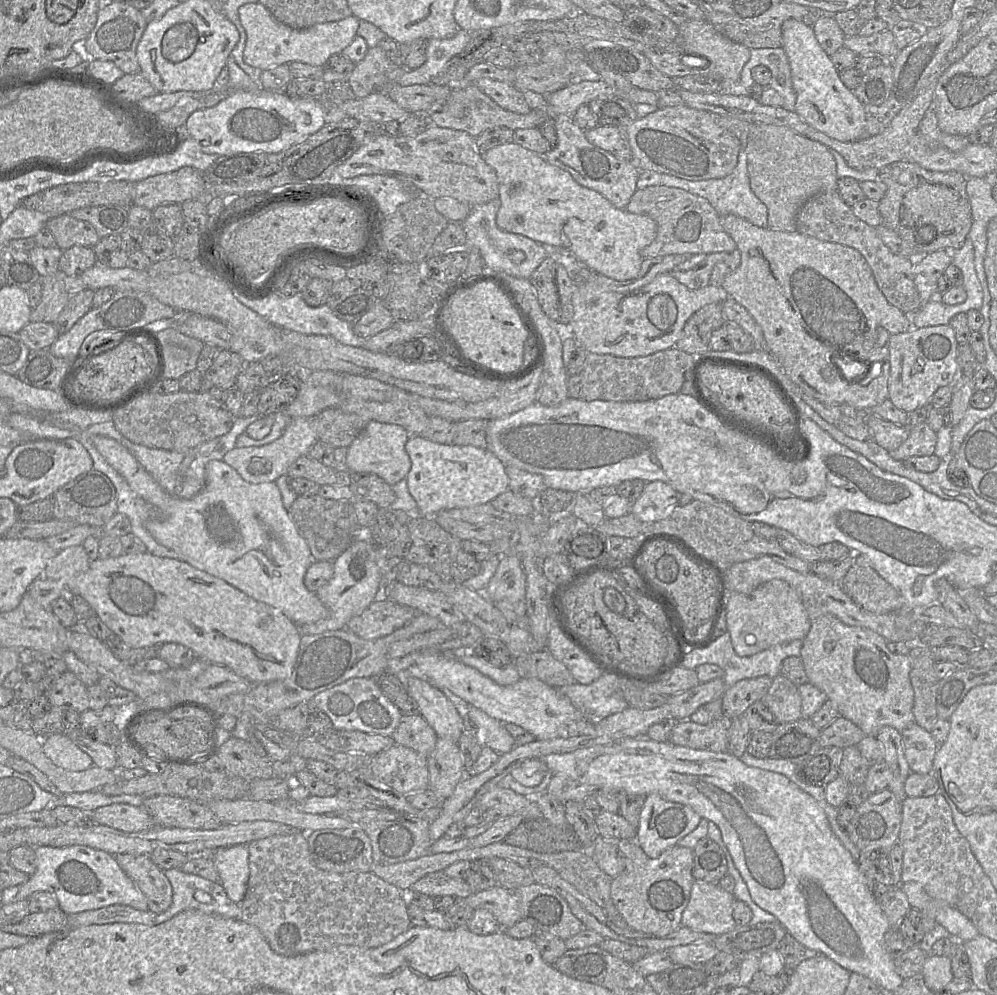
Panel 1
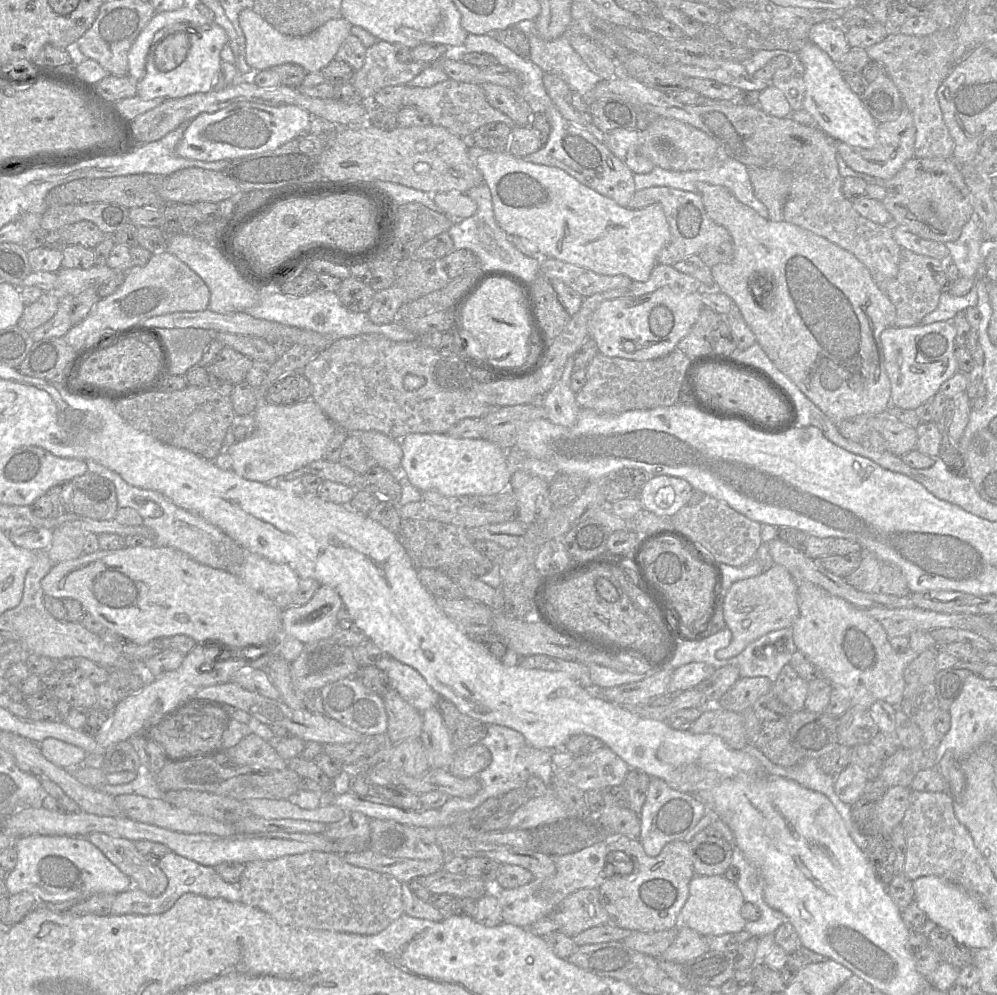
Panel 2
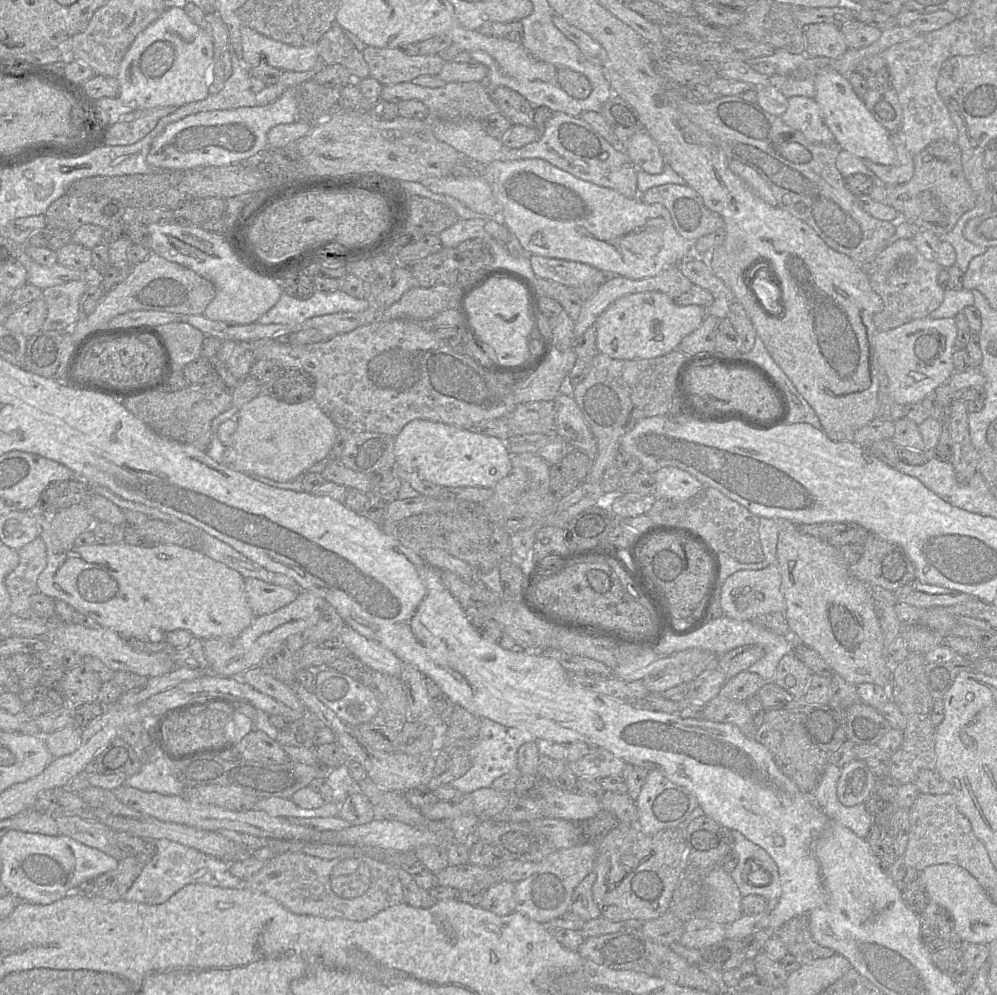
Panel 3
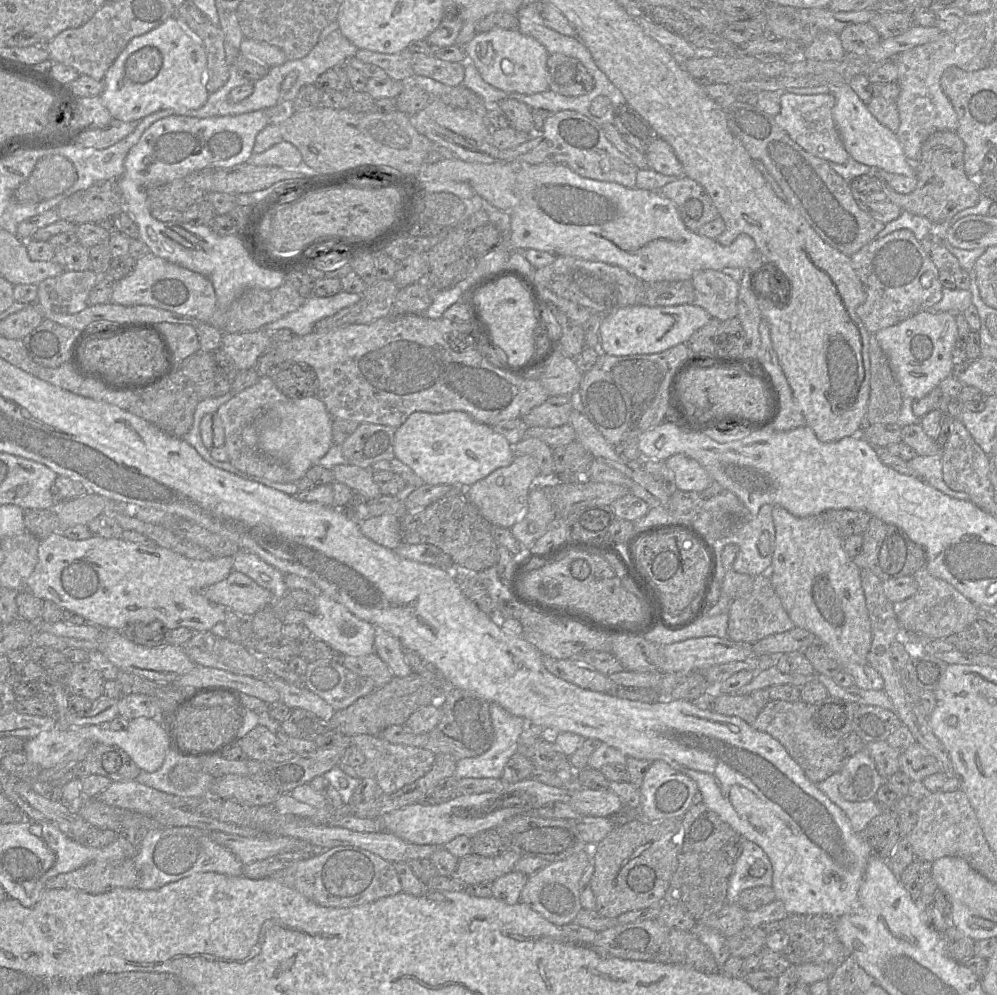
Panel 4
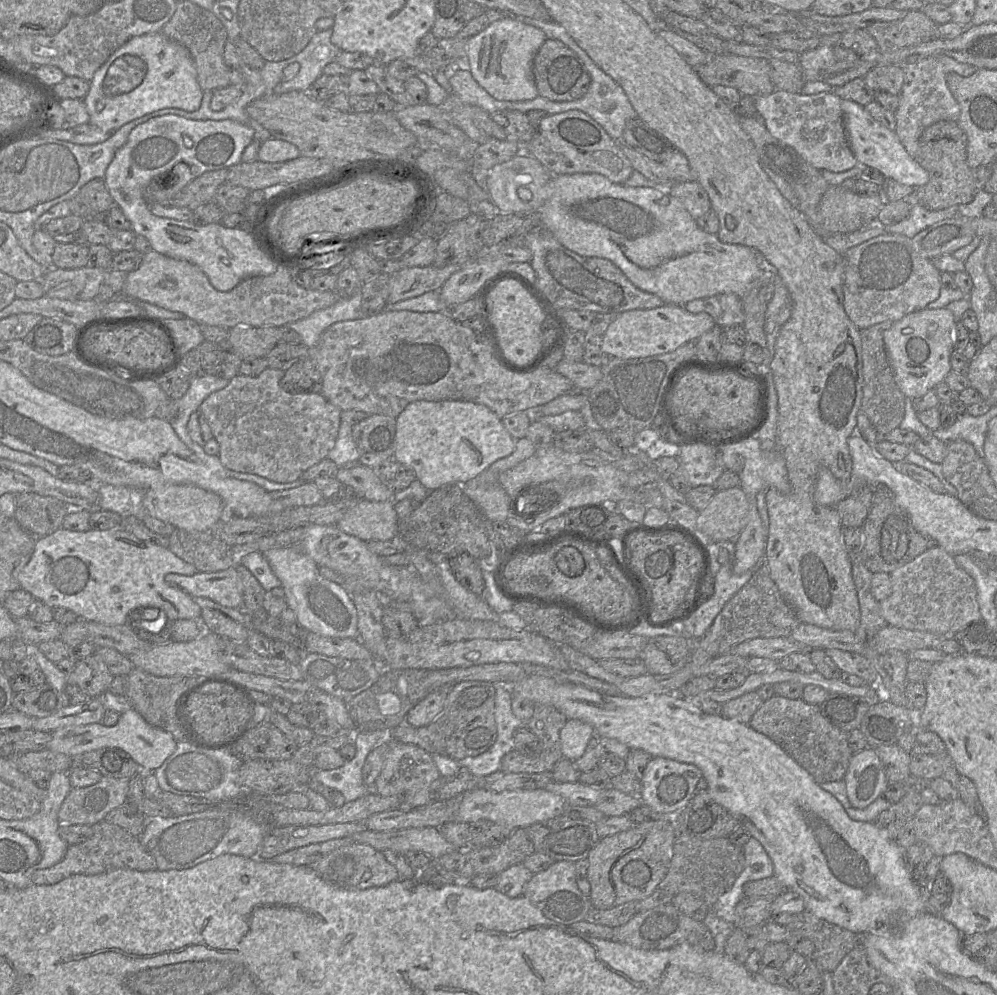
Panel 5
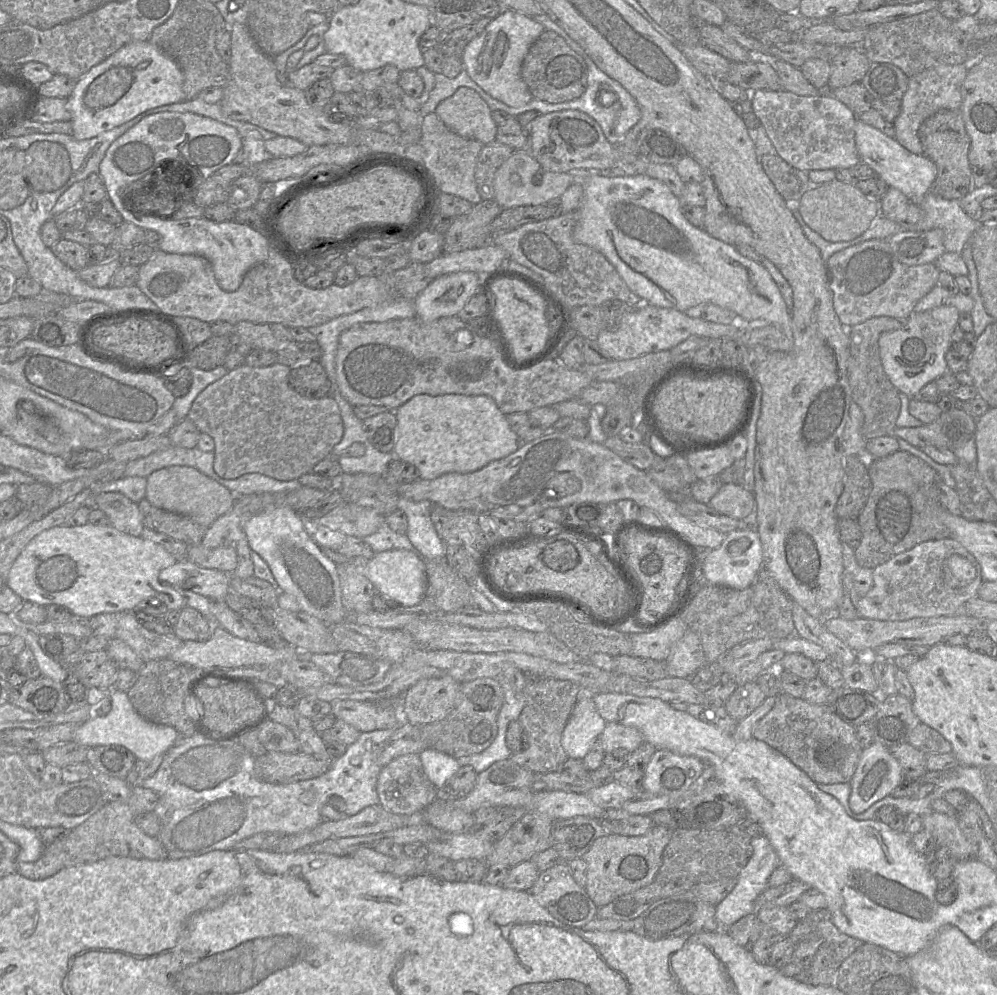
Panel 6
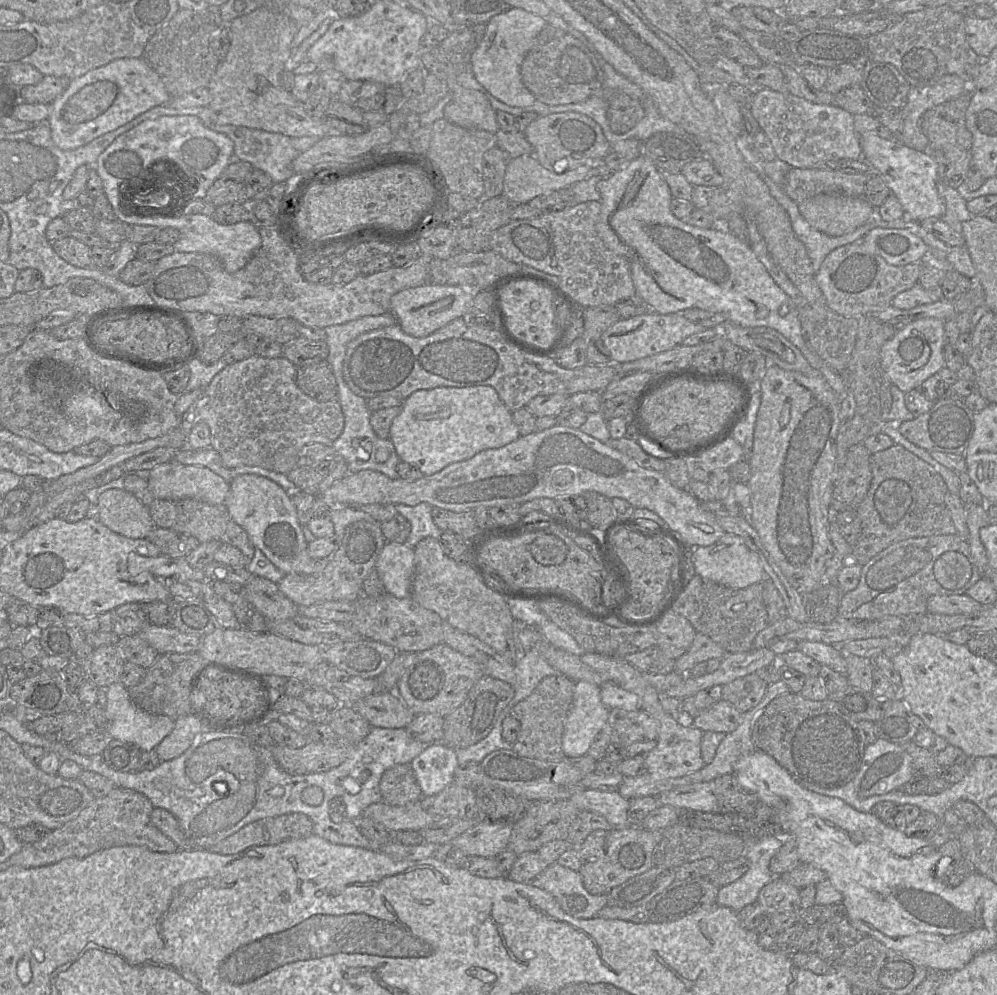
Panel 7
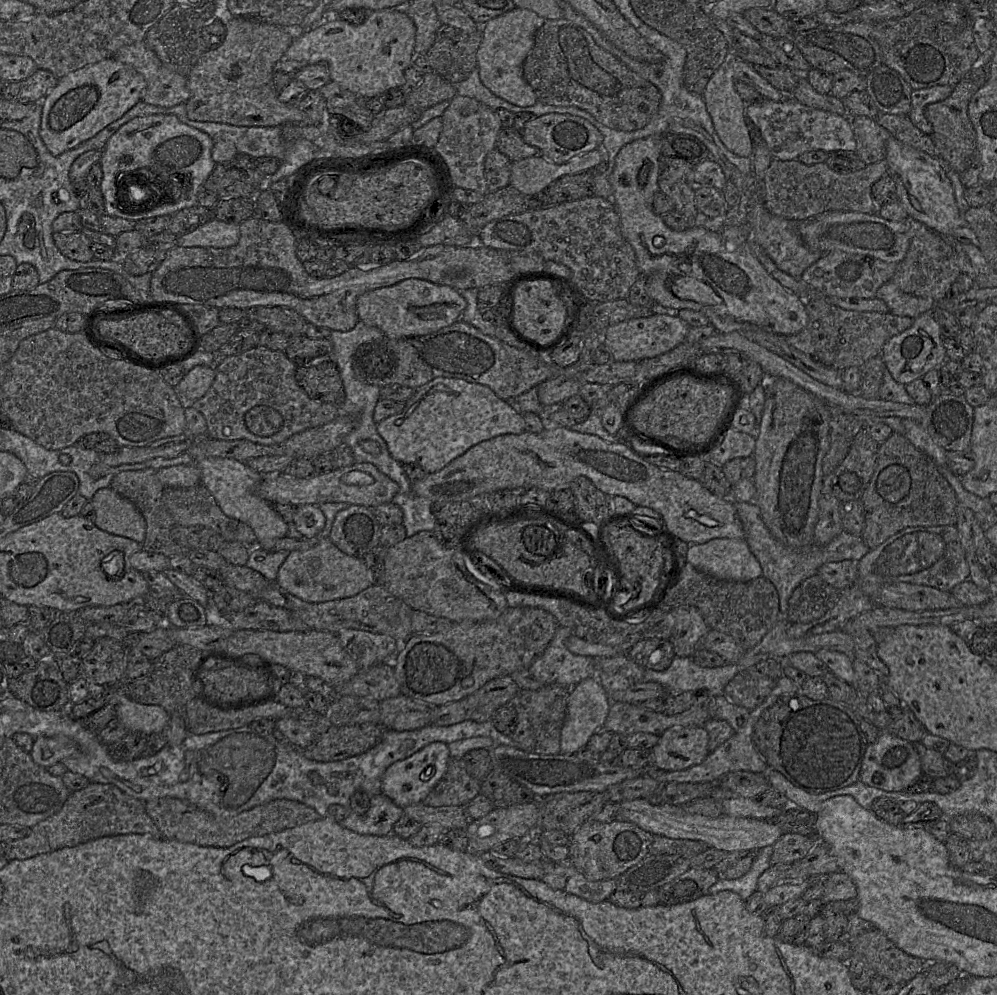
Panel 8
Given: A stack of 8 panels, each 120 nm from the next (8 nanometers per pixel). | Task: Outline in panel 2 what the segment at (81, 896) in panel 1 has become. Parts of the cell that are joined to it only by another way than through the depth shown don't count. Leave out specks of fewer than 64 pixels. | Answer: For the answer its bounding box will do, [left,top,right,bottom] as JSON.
[5,835,133,903]

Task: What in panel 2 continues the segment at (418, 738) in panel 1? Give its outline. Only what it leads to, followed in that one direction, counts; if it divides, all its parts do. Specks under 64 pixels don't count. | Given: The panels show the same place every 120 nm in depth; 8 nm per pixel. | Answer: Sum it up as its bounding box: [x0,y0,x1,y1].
[383,688,422,744]

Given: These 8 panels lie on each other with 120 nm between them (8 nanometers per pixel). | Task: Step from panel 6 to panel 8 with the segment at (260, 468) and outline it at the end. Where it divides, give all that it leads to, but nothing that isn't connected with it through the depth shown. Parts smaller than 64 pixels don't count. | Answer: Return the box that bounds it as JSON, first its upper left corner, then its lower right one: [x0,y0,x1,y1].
[185,345,340,444]

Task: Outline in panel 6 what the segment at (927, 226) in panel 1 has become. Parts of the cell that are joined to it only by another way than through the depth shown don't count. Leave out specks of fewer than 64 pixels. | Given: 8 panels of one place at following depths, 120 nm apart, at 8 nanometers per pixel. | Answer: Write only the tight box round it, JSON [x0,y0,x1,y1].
[919,108,973,200]

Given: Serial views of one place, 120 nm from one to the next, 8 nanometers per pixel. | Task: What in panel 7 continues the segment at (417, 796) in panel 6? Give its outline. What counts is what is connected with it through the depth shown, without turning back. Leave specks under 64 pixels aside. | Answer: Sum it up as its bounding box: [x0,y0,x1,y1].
[379,763,423,806]

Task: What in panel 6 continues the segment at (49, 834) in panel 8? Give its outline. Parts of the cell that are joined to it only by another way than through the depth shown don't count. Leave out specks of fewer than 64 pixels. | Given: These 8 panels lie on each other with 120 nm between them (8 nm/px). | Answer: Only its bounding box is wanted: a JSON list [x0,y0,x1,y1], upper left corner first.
[16,786,167,880]

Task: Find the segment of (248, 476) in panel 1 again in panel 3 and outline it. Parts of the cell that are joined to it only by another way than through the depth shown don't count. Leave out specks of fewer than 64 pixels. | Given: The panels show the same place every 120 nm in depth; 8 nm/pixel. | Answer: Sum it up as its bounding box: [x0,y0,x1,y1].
[232,392,337,482]

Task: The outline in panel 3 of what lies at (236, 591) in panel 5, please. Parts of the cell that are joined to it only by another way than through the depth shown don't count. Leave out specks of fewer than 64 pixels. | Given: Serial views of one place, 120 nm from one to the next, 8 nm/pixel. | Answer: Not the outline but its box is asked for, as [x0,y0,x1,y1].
[244,578,298,617]

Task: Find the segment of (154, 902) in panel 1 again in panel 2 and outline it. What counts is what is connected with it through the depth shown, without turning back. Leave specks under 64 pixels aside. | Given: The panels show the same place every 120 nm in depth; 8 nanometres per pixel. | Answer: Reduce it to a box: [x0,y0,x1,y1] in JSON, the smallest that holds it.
[85,833,168,897]

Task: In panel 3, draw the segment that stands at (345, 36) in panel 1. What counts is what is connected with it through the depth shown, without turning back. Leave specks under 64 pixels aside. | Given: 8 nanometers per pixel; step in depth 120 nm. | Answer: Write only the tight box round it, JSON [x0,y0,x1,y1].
[242,25,321,72]

